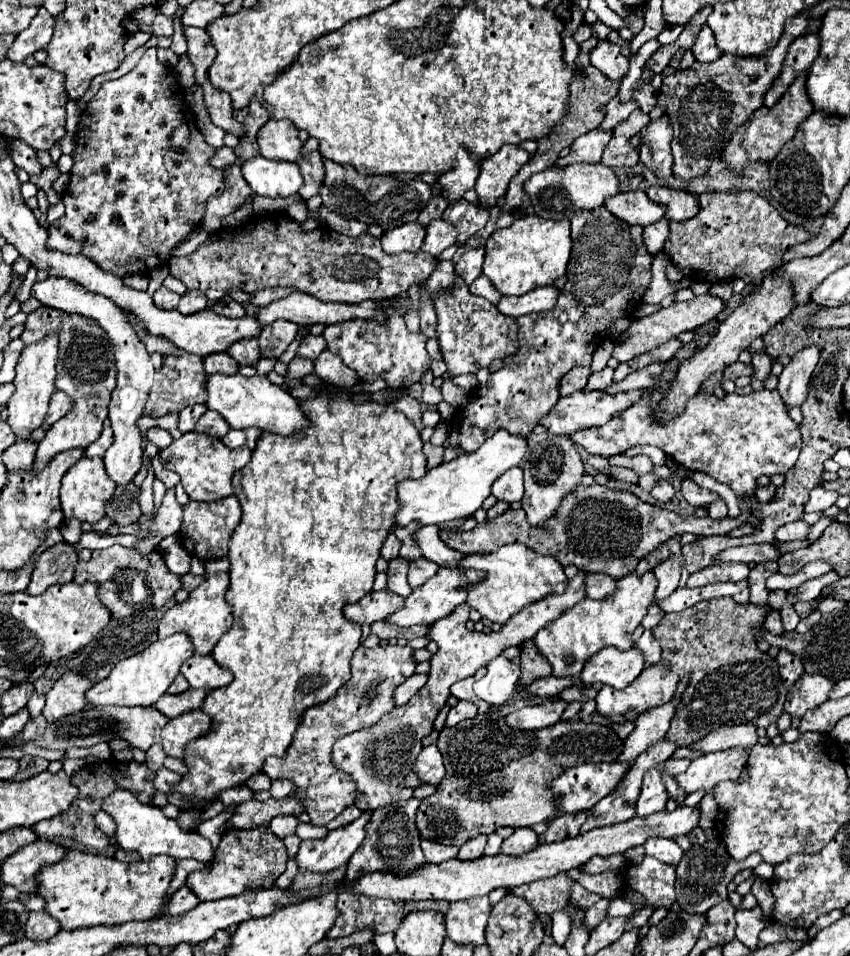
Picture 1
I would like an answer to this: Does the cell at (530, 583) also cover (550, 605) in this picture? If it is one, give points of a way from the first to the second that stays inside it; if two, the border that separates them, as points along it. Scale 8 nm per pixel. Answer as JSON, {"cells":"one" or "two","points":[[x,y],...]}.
{"cells":"two","points":[[502,625],[508,622],[527,604],[532,604],[537,600],[541,600],[541,598],[545,598],[545,596],[559,595],[565,592],[569,580]]}

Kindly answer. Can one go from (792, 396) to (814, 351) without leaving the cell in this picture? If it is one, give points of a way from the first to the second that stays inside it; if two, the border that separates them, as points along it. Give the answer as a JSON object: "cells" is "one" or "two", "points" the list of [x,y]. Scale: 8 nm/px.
{"cells":"one","points":[[807,374]]}

